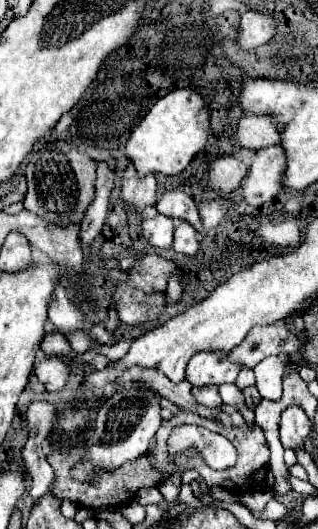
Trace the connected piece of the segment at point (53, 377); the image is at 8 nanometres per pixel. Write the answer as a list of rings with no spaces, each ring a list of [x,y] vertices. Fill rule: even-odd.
[[[56,357],[56,359],[44,359],[36,365],[34,375],[38,377],[38,381],[44,383],[46,391],[60,391],[66,381],[68,381],[68,367]]]

